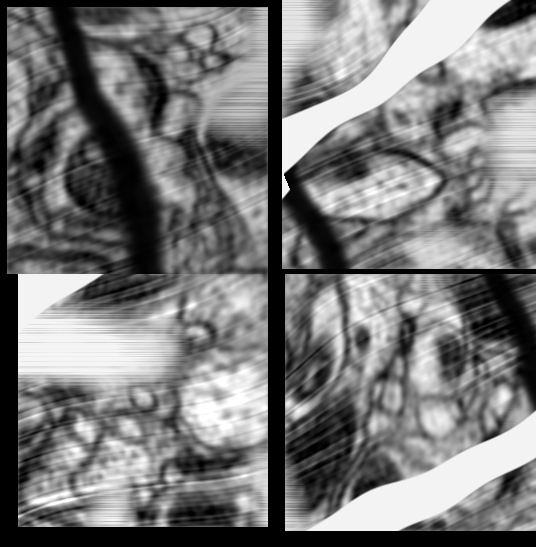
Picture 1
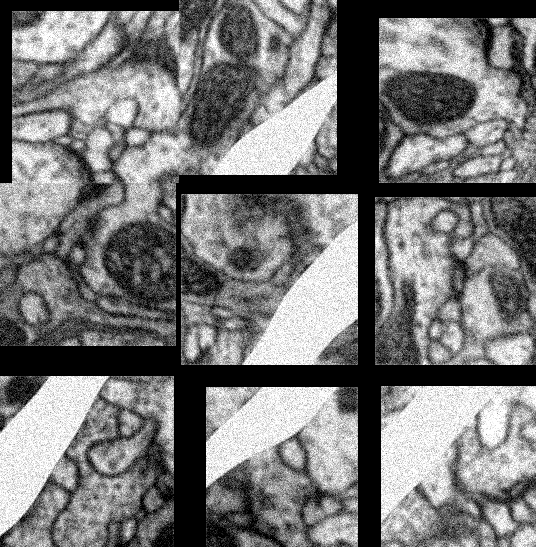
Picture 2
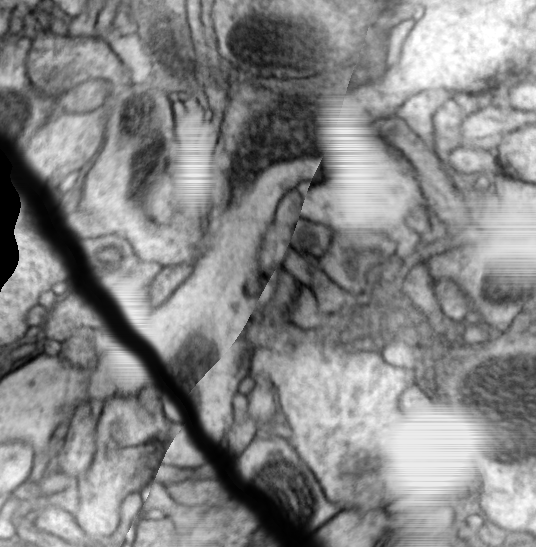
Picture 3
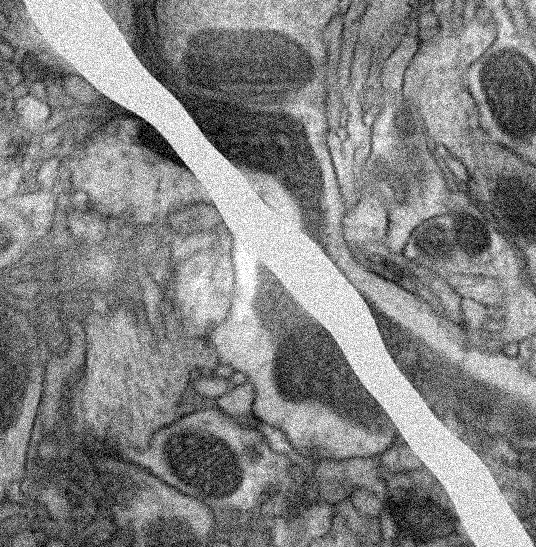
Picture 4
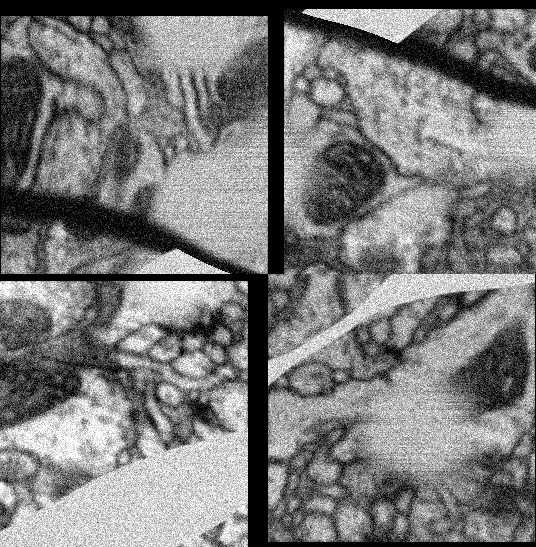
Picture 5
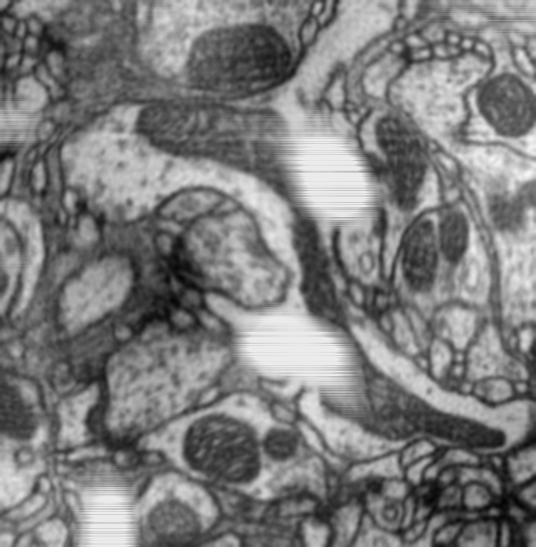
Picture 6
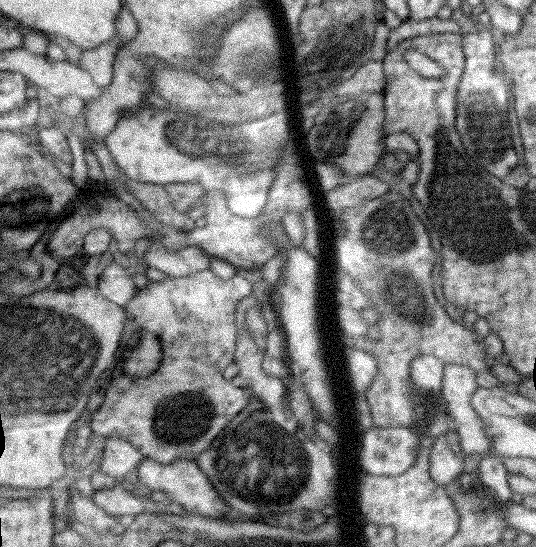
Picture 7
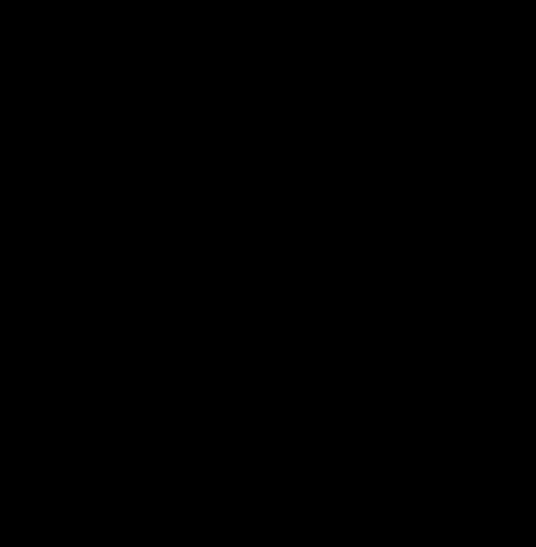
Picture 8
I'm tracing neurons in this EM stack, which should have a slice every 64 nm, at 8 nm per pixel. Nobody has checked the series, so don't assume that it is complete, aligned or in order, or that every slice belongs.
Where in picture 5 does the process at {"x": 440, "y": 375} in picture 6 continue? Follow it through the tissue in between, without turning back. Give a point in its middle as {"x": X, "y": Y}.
{"x": 379, "y": 332}

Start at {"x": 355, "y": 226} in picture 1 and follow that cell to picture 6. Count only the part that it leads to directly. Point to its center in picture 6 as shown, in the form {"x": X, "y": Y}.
{"x": 185, "y": 206}

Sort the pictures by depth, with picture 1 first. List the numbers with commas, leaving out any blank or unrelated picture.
1, 2, 7, 3, 5, 4, 6

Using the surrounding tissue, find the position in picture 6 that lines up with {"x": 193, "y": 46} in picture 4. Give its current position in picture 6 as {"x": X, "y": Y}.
{"x": 202, "y": 48}

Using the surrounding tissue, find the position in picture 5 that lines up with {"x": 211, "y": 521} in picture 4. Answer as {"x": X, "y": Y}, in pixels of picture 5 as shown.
{"x": 334, "y": 248}

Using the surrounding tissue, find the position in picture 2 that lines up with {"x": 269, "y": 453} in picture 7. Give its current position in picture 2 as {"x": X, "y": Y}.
{"x": 142, "y": 258}

